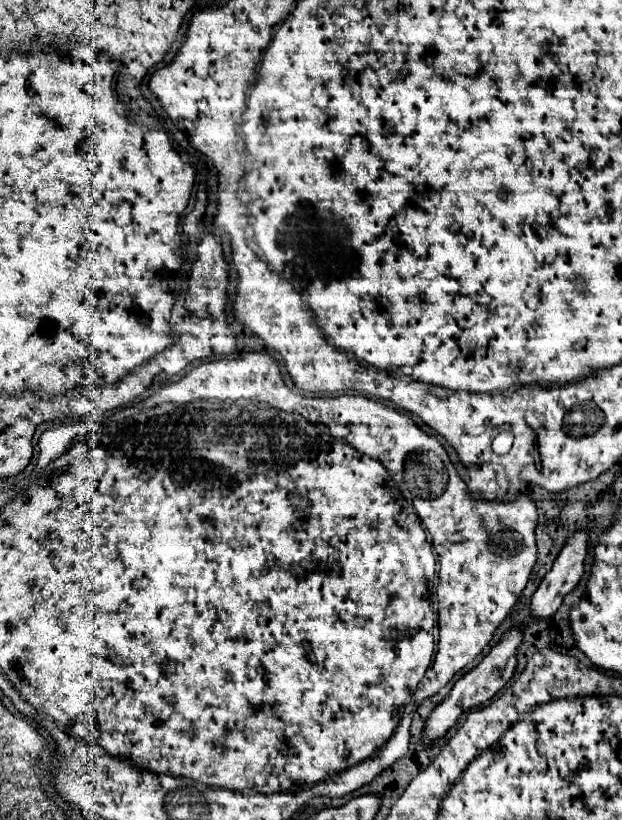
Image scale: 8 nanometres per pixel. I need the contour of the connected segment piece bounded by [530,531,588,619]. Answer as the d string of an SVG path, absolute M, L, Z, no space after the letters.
M578 531L566 541L552 569L546 573L546 577L542 579L532 597L530 615L534 619L548 619L550 615L554 615L562 605L564 595L576 587L584 573L582 563L586 555L586 545L588 545L586 531Z

